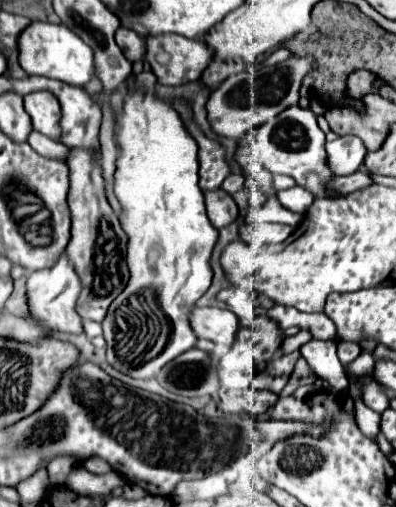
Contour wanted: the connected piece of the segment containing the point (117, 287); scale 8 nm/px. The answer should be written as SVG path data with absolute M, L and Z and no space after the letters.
M70 149L68 153L66 163L69 169L70 195L67 202L72 211L72 239L66 247L66 255L82 281L82 291L76 303L78 315L82 319L100 323L108 311L108 305L126 287L130 273L126 267L126 233L122 231L118 217L106 199L102 169L98 161L100 157L92 151Z

